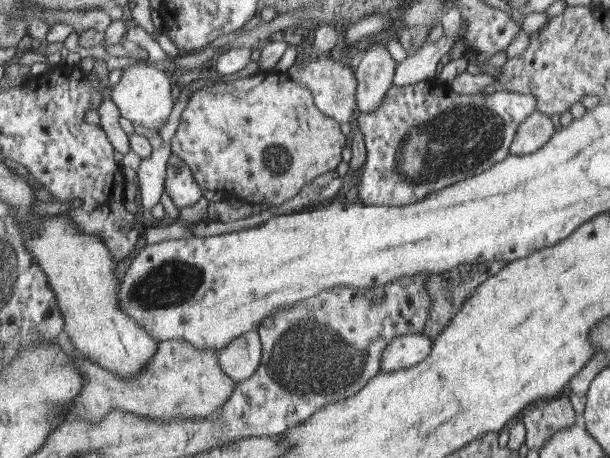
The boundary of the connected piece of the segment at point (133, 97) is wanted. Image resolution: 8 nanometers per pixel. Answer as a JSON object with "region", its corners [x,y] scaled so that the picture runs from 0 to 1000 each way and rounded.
{"region":[[[251,138],[221,140],[203,151],[195,179],[180,194],[180,214],[195,236],[198,253],[215,262],[223,275],[236,275],[243,284],[261,284],[274,271],[275,249],[282,245],[285,218],[279,201],[279,175]]]}

